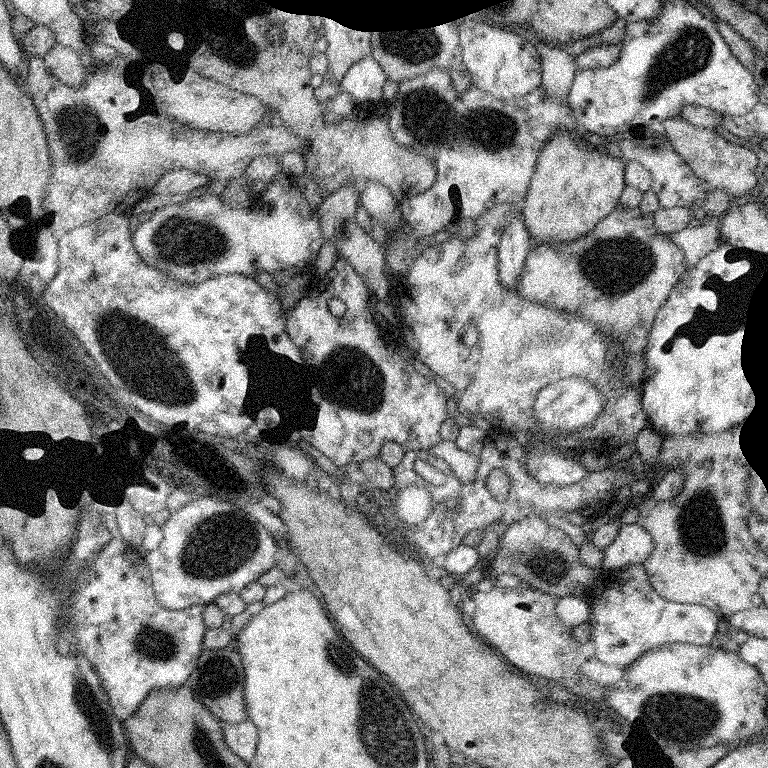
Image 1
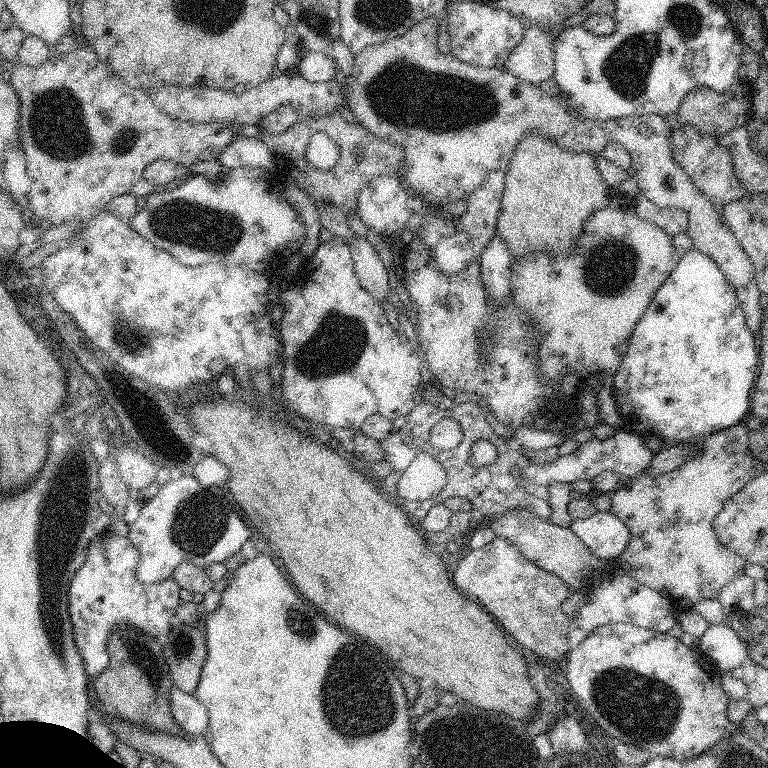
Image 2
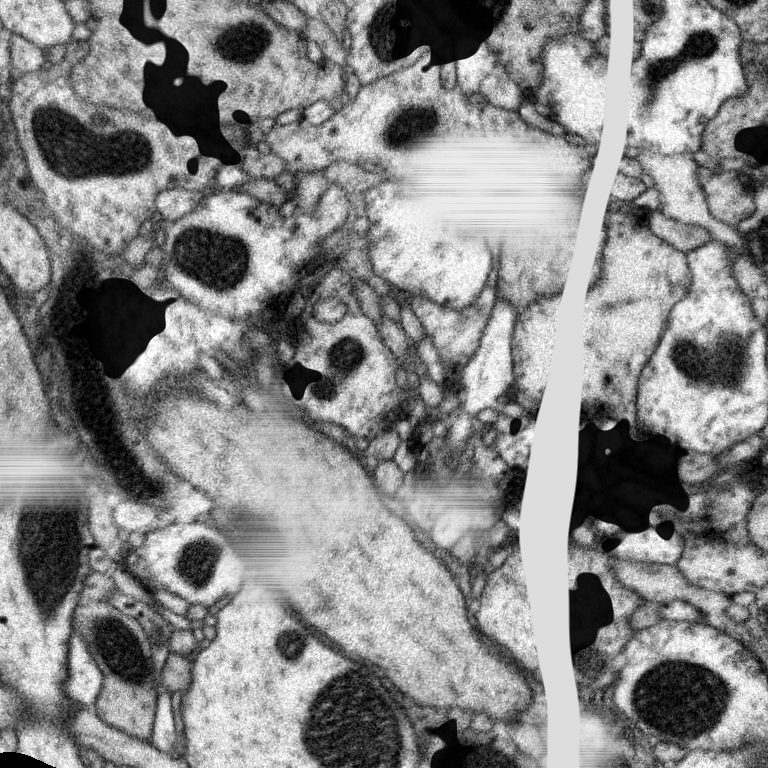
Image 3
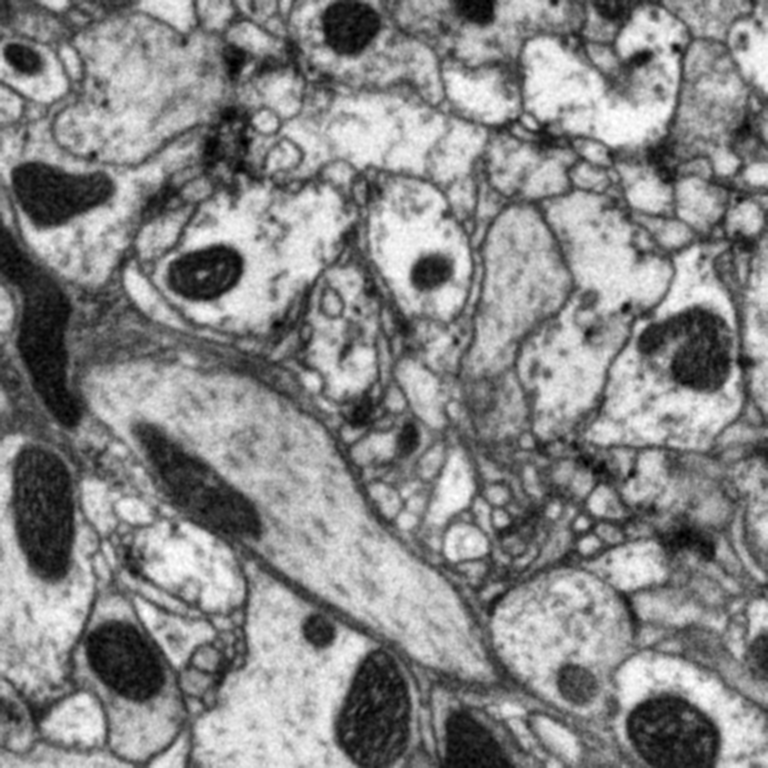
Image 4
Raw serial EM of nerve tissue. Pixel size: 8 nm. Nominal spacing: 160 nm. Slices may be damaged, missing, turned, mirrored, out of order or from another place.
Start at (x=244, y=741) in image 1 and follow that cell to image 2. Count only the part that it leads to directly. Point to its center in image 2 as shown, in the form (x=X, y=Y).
(x=190, y=713)

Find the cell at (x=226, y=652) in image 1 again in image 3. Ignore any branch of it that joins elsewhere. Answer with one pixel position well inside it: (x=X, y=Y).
(x=178, y=674)

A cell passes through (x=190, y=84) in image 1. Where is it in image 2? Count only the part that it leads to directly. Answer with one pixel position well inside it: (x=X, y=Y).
(x=455, y=122)

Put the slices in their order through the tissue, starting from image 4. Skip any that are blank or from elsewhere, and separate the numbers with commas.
4, 3, 2, 1

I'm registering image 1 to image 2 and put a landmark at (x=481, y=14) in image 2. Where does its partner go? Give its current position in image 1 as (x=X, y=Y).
(x=500, y=47)

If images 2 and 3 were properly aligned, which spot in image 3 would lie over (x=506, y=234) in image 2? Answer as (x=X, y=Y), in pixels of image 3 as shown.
(x=514, y=253)

